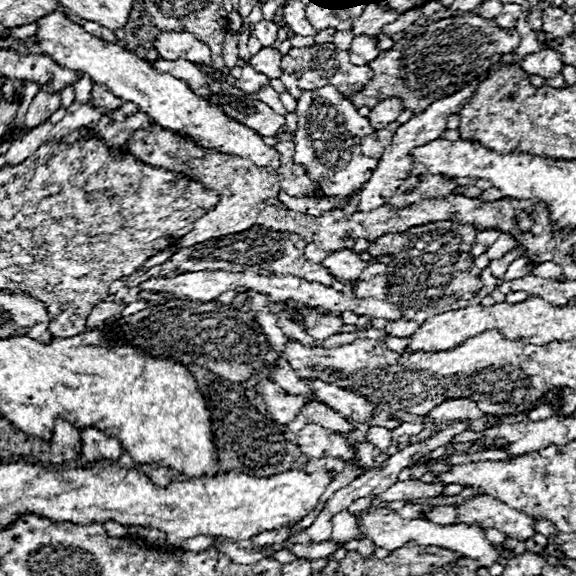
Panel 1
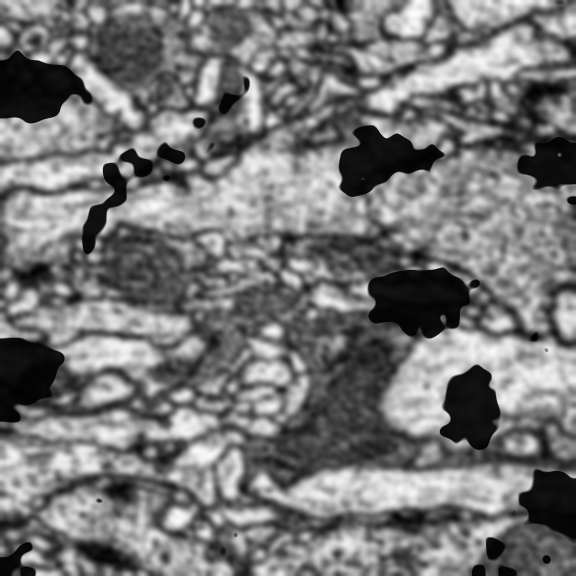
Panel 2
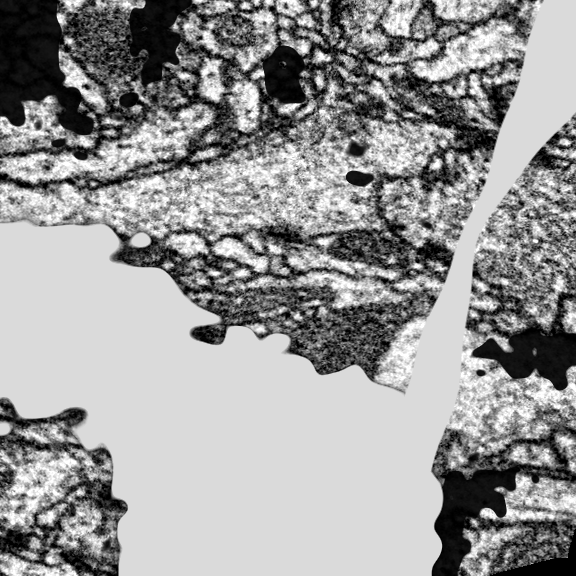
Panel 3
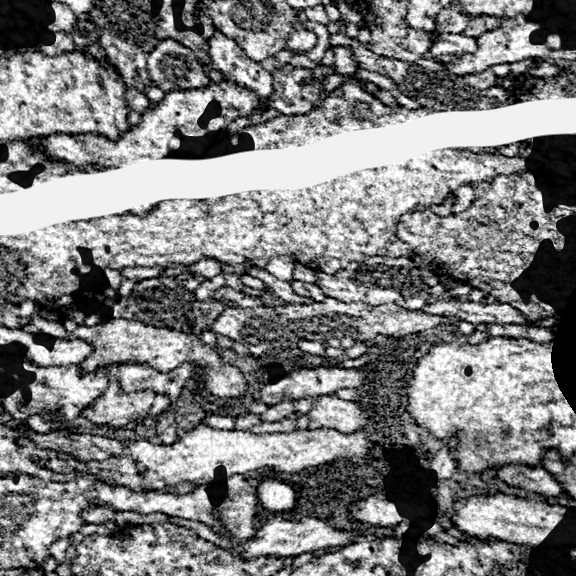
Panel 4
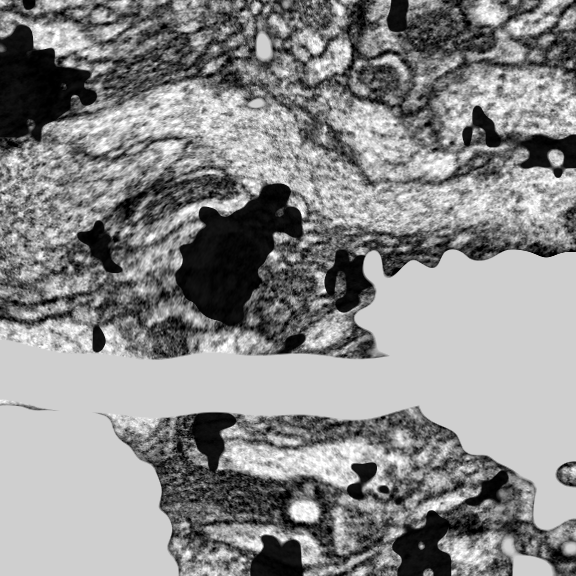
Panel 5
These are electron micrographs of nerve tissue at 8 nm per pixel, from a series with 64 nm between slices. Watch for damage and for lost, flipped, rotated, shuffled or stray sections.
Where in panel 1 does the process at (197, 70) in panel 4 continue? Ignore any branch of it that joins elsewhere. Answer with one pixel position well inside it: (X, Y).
(383, 113)

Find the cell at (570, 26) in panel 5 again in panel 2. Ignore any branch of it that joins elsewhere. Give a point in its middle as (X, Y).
(0, 36)

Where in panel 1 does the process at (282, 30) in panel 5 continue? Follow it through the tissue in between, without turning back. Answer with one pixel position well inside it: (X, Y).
(267, 62)

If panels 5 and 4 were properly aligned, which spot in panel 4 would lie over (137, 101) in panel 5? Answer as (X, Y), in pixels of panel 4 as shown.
(447, 155)

